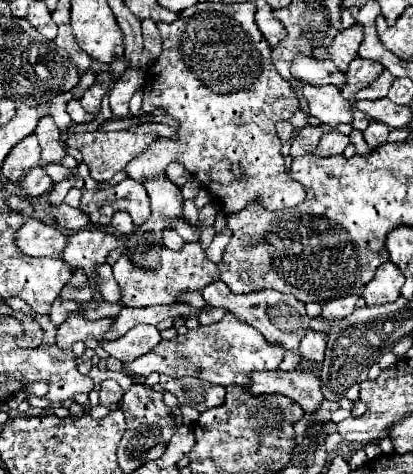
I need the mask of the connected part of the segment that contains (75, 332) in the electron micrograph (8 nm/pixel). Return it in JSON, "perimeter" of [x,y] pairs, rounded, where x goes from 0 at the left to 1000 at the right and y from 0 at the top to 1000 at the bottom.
{"perimeter":[[[174,660],[150,686],[140,686],[136,703],[136,728],[145,736],[169,736],[184,719],[203,719],[208,711],[247,715],[247,707],[271,690],[276,673],[271,669],[235,677],[208,677],[194,660]]]}

